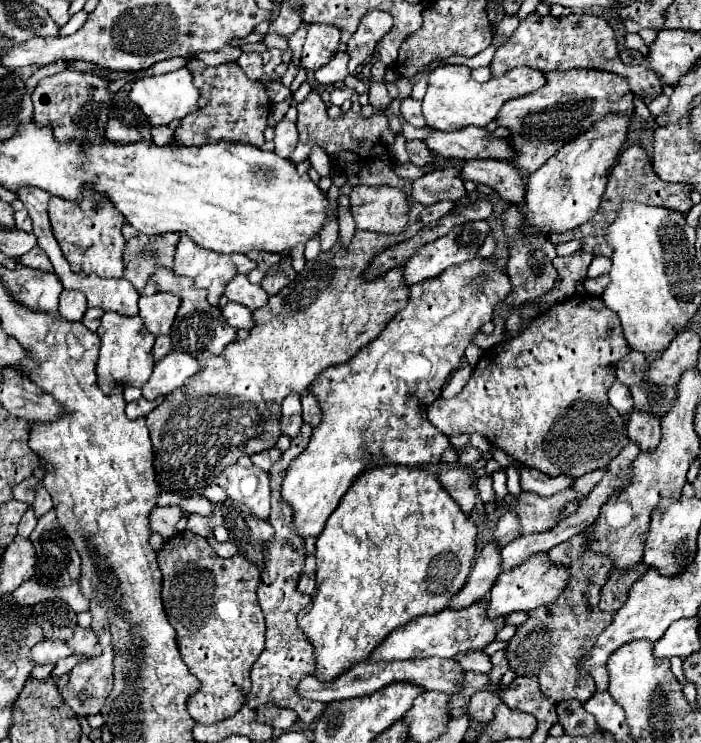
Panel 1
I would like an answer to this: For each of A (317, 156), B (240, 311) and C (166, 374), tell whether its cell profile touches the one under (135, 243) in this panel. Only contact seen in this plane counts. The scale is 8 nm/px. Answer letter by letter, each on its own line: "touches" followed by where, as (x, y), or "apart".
A: apart
B: apart
C: apart

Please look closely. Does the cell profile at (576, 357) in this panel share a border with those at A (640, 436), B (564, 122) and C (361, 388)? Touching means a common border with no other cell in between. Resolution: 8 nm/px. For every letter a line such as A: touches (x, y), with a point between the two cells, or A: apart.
A: touches (626, 430)
B: apart
C: touches (431, 422)

